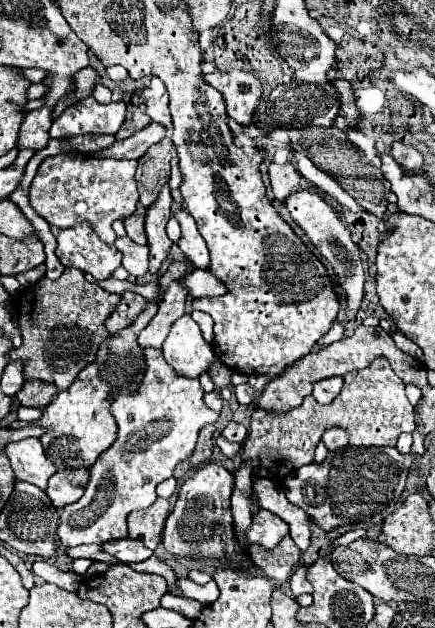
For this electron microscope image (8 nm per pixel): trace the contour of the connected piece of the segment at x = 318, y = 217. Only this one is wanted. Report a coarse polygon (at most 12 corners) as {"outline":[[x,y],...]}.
{"outline":[[309,188],[285,200],[291,218],[325,256],[353,318],[365,272],[337,212]]}

